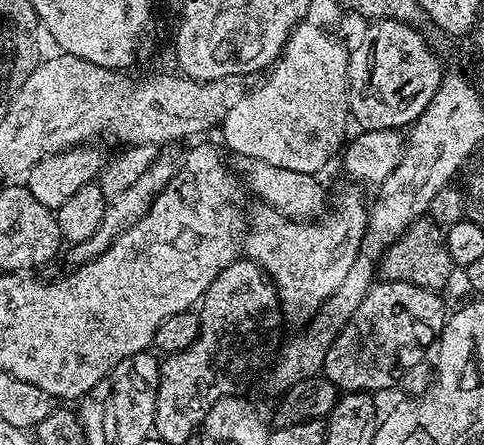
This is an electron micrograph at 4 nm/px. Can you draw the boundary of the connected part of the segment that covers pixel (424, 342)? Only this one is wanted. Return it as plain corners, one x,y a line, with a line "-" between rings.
376,282
362,298
362,306
354,310
354,314
346,322
346,326
334,338
330,350
324,359
323,375
337,389
344,392
366,392
377,394
383,388
392,388
396,379
403,374
404,368
412,368
424,356
424,351
431,349
437,343
438,337
446,319
444,304
439,300
437,293
430,288
418,285
394,282

